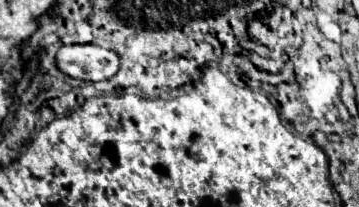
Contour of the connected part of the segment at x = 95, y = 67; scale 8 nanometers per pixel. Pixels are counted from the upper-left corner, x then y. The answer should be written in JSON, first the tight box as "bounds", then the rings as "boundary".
{"bounds":[57,43,119,81],"boundary":[[[95,43],[63,45],[57,53],[57,63],[63,73],[83,81],[105,81],[119,71],[119,55]]]}

